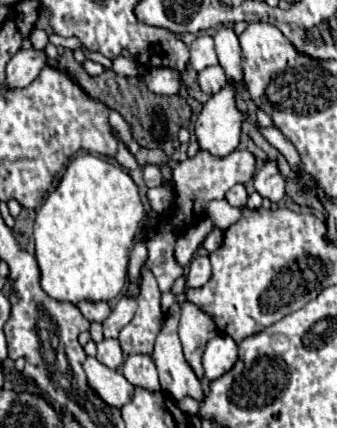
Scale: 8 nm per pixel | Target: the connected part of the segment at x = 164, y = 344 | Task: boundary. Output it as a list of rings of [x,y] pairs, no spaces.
[[[180,303],[172,305],[166,323],[156,337],[154,353],[152,359],[158,367],[160,375],[160,385],[166,395],[172,399],[180,401],[186,395],[200,401],[202,395],[202,385],[200,379],[196,379],[196,373],[188,363],[184,363],[184,353],[182,353],[182,343],[178,339],[178,317],[180,317]]]

